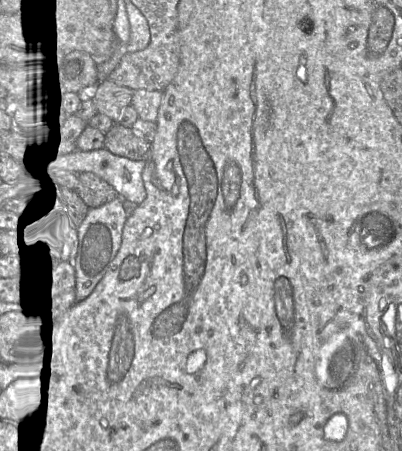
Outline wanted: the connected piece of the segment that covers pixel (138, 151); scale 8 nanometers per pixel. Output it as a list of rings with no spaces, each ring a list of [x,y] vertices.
[[[114,123],[105,134],[104,148],[111,153],[134,161],[146,161],[151,154],[151,143],[138,137],[132,128]]]

